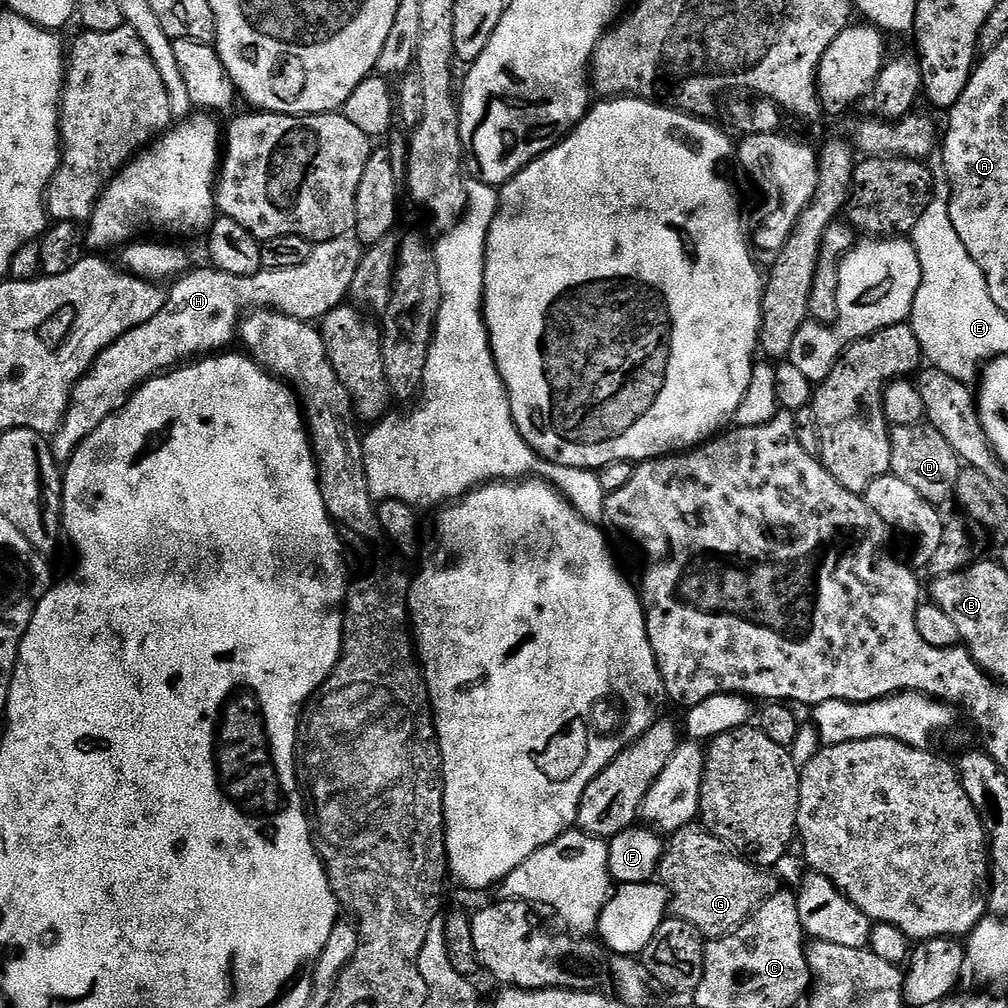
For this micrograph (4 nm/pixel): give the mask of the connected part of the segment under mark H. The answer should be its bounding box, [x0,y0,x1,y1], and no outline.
[50,234,361,462]

